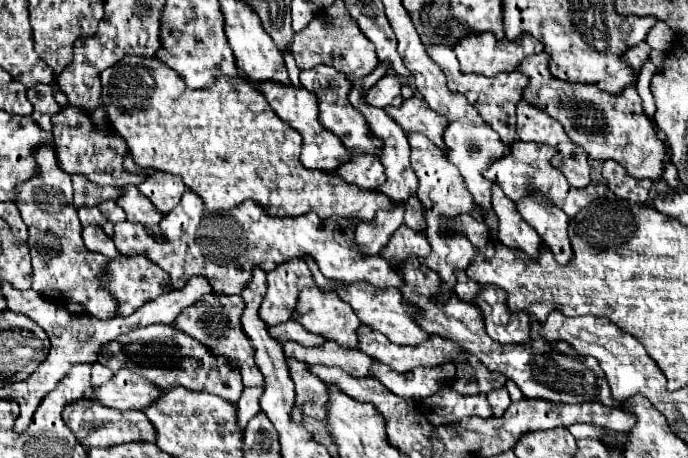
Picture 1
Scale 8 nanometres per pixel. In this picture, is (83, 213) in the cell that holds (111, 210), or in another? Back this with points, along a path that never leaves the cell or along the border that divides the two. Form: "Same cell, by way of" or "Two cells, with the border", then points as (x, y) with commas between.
Two cells, with the border (98, 207), (100, 209), (100, 212), (102, 212), (102, 214), (114, 225)

